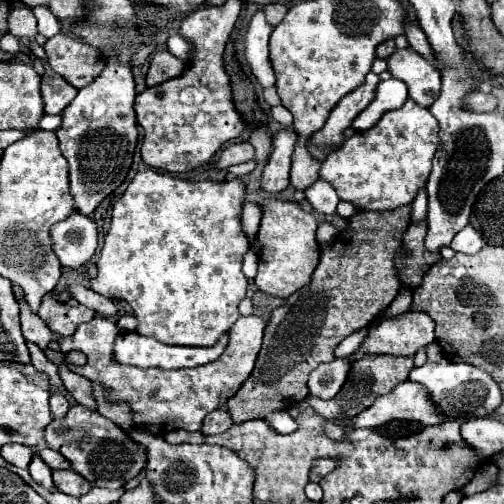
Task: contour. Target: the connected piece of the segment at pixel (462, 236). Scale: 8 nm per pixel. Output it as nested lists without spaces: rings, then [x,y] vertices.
[[[468,224],[466,228],[462,228],[462,230],[454,236],[454,240],[452,240],[452,244],[450,244],[452,250],[462,252],[462,254],[476,254],[482,246],[484,246],[482,236],[480,236],[470,224]]]

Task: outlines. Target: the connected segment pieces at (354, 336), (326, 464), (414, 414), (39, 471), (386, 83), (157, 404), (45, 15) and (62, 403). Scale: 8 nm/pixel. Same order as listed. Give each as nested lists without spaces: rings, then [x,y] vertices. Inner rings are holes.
[[[370,326],[360,328],[360,330],[352,332],[348,338],[344,338],[344,340],[338,344],[338,348],[334,350],[334,354],[336,354],[338,358],[348,358],[348,356],[352,356],[352,354],[362,346],[362,342],[366,340],[366,336],[368,336],[368,328],[370,328]]]
[[[316,460],[312,464],[312,470],[310,470],[310,480],[312,482],[320,482],[326,474],[330,474],[332,470],[336,468],[336,462],[334,460]]]
[[[406,380],[390,394],[376,398],[374,404],[362,410],[358,416],[342,418],[338,422],[342,428],[376,428],[390,420],[414,420],[428,426],[446,422],[448,418],[444,418],[436,406],[432,406],[428,392],[420,384]]]
[[[34,456],[32,462],[30,462],[30,476],[32,476],[40,486],[44,486],[46,490],[54,490],[52,470],[50,470],[38,456]]]
[[[394,78],[382,80],[376,86],[374,100],[368,104],[366,110],[362,110],[360,116],[356,116],[356,120],[352,122],[352,128],[368,130],[368,126],[376,124],[382,118],[382,114],[400,108],[406,100],[408,100],[408,90],[406,90],[404,82],[394,80]]]
[[[96,316],[94,320],[80,324],[74,336],[58,336],[56,342],[64,354],[72,350],[80,350],[88,356],[88,362],[82,374],[88,380],[94,380],[110,390],[110,400],[120,402],[126,400],[132,406],[136,428],[150,430],[152,434],[162,434],[168,430],[184,428],[184,430],[200,430],[206,414],[220,408],[232,398],[244,380],[250,376],[256,356],[262,346],[266,322],[258,316],[240,316],[230,328],[230,342],[222,356],[210,364],[182,370],[164,370],[164,368],[148,368],[140,370],[134,366],[120,366],[112,362],[112,338],[118,334],[118,326],[104,316]]]
[[[36,6],[32,8],[32,12],[38,20],[38,34],[42,34],[44,38],[52,38],[58,34],[58,18],[50,14],[50,8]]]
[[[54,390],[52,396],[50,396],[50,408],[52,408],[52,414],[54,414],[56,418],[60,418],[60,416],[64,416],[64,414],[68,412],[68,408],[70,408],[70,398],[68,398],[64,392]]]

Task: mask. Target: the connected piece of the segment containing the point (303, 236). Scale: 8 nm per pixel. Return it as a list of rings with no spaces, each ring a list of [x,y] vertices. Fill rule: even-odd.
[[[264,198],[260,204],[262,222],[258,232],[258,242],[262,250],[258,254],[260,266],[254,278],[256,286],[278,298],[288,298],[296,288],[302,288],[310,282],[314,268],[320,260],[320,244],[316,240],[318,220],[300,208],[298,202],[282,202],[278,198]]]

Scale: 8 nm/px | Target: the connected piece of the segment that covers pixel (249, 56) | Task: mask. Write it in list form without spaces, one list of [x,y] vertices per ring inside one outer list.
[[[258,10],[250,24],[244,38],[244,56],[254,74],[254,78],[264,86],[274,86],[274,70],[268,58],[268,40],[272,34],[272,26],[266,22],[262,10]]]

